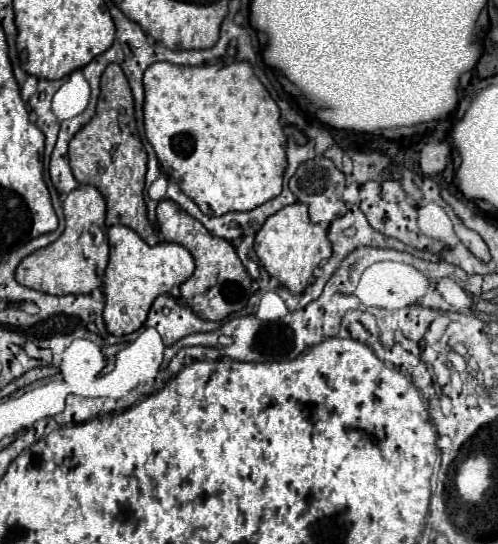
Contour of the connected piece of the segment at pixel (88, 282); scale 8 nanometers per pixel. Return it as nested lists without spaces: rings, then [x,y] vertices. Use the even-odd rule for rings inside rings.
[[[80,185],[70,191],[64,199],[66,229],[44,249],[28,255],[16,269],[16,279],[20,285],[44,291],[50,295],[70,295],[70,293],[92,293],[102,287],[104,269],[108,265],[108,239],[106,235],[106,201],[100,191],[92,185]],[[96,233],[102,237],[96,237]]]

